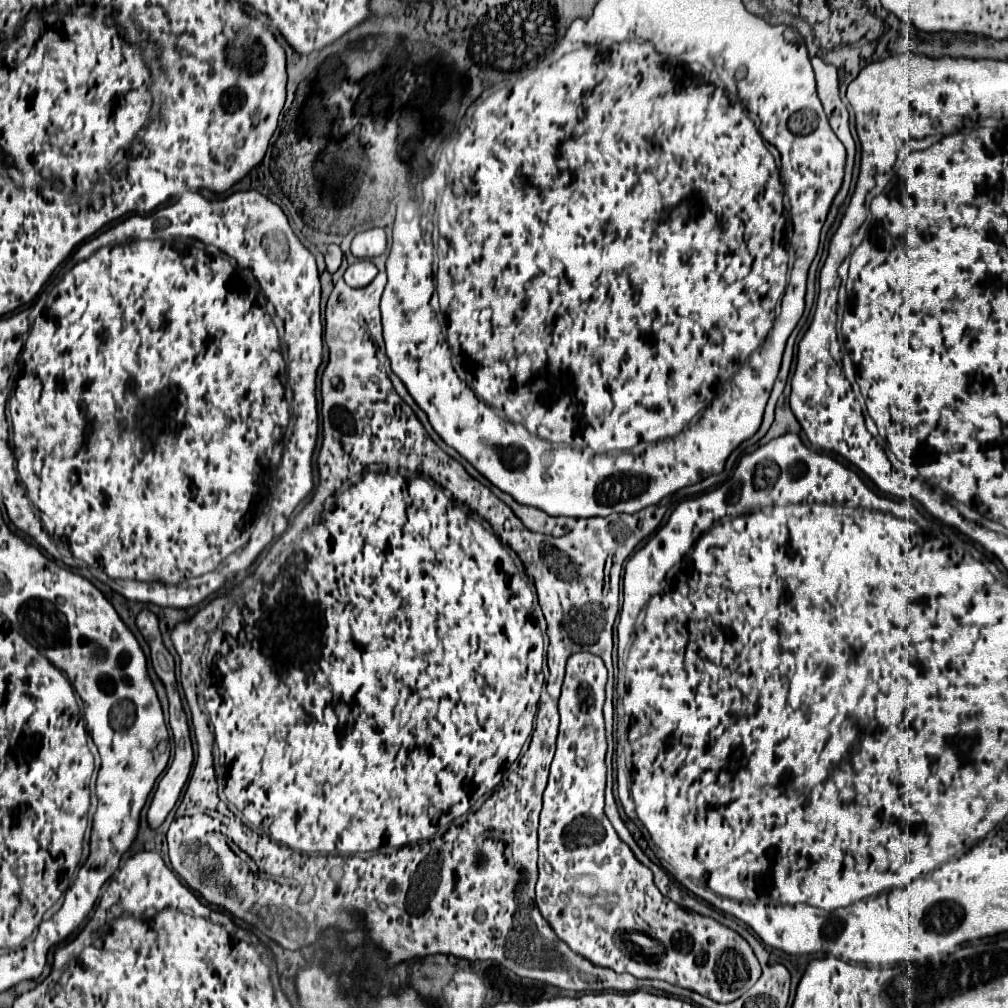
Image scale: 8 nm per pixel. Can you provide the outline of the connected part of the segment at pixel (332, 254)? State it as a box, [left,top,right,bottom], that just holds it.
[325,244,343,274]

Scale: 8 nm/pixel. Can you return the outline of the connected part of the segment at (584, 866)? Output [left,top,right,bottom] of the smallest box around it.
[535,652,761,1002]

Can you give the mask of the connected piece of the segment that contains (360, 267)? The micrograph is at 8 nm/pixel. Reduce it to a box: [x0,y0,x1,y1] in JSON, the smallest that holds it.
[345,260,377,288]

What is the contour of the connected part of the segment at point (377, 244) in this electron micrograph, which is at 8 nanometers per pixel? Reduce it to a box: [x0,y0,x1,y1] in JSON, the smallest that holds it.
[351,228,387,258]

